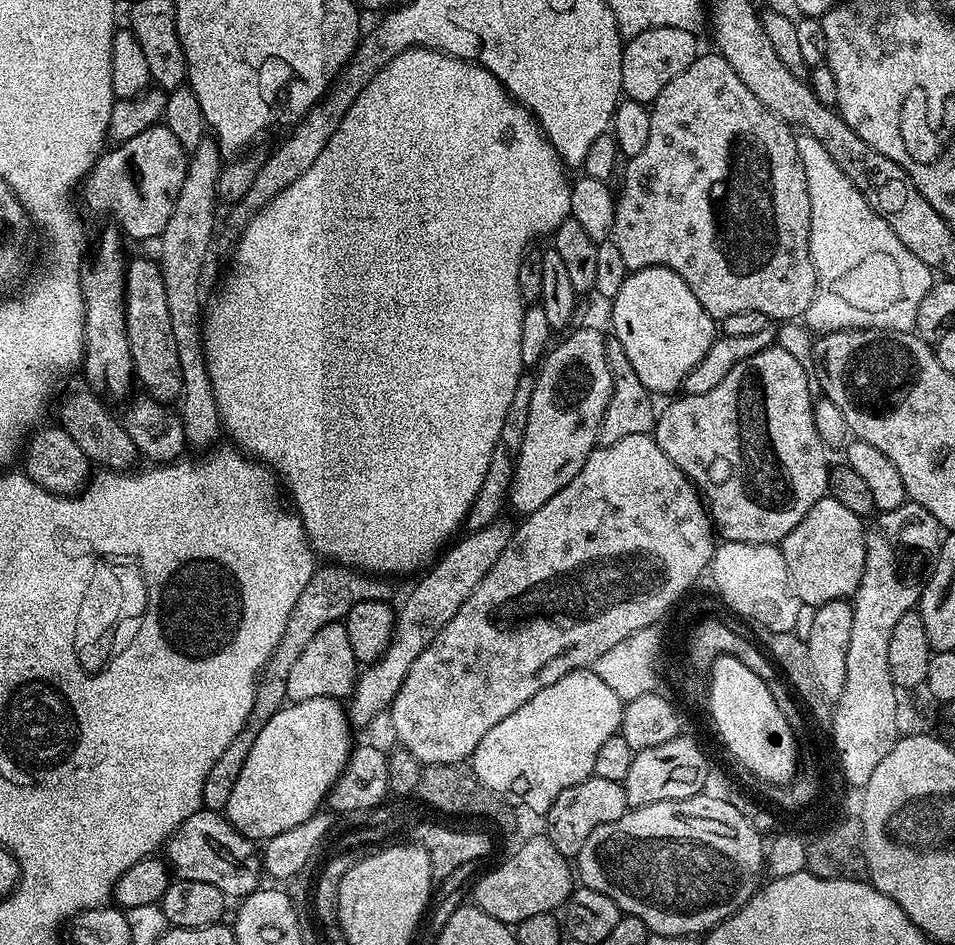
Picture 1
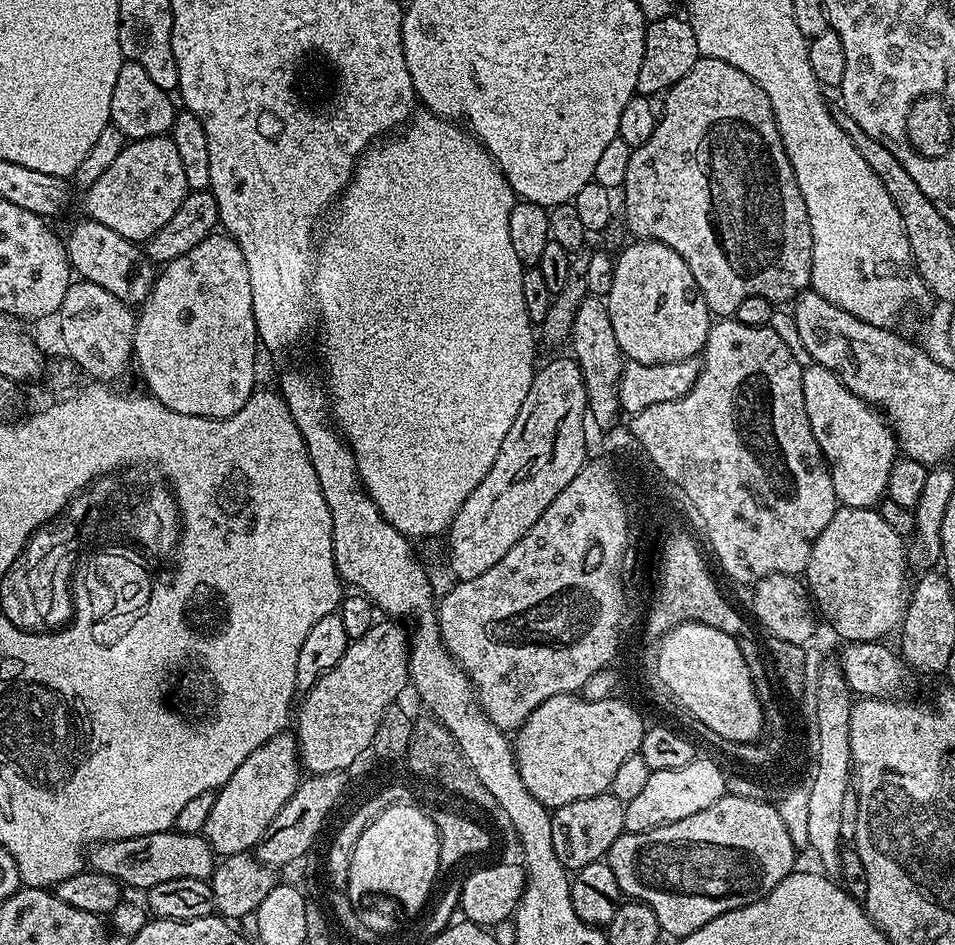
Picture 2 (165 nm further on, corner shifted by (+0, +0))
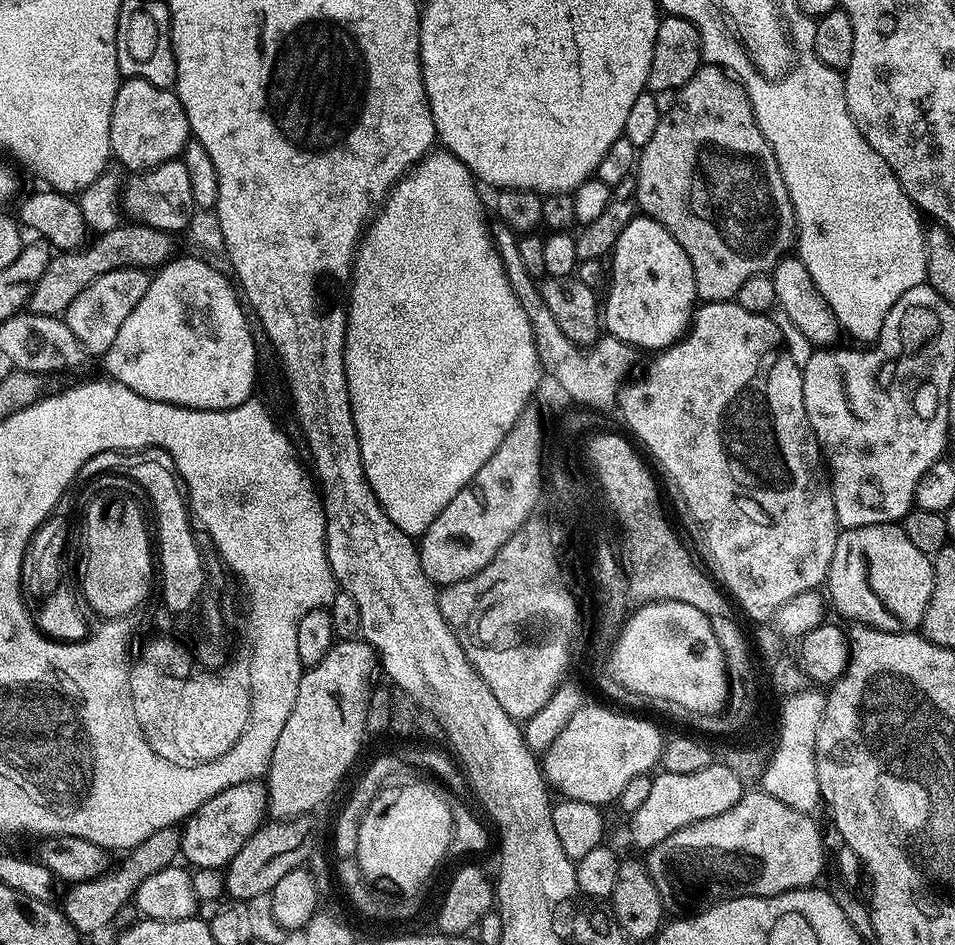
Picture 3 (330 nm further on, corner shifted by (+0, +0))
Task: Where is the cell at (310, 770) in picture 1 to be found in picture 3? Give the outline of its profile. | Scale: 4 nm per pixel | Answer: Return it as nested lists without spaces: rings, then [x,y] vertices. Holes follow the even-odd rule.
[[[251,780],[238,786],[230,786],[230,790],[222,790],[222,794],[214,794],[193,816],[183,821],[180,832],[180,856],[193,869],[218,868],[227,869],[228,864],[246,846],[246,842],[265,823],[268,810],[268,790],[261,781]]]

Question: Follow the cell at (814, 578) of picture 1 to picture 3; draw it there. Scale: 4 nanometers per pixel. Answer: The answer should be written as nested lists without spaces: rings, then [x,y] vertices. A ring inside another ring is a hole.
[[[899,523],[895,524],[875,524],[874,526],[864,526],[862,528],[845,528],[841,531],[840,537],[836,540],[834,546],[834,558],[830,562],[830,570],[828,571],[828,579],[826,581],[826,596],[844,616],[849,616],[849,621],[860,624],[868,624],[871,628],[877,628],[883,632],[915,632],[923,625],[924,615],[926,614],[926,606],[932,597],[934,590],[934,570],[932,569],[933,557],[910,542],[910,538],[904,533],[903,527]]]

